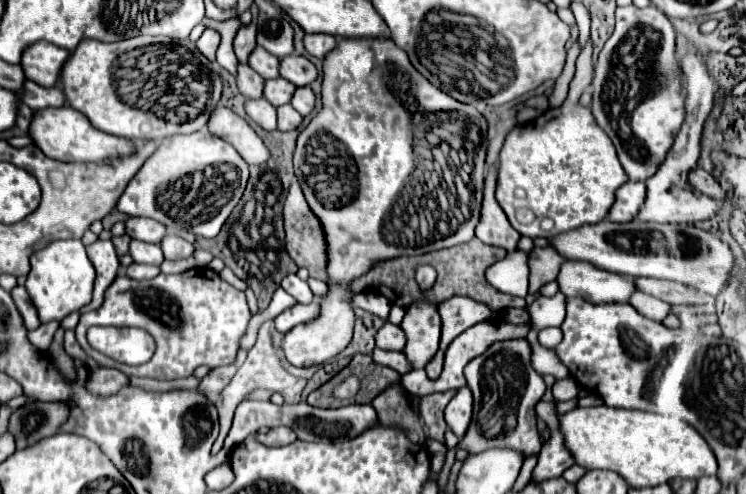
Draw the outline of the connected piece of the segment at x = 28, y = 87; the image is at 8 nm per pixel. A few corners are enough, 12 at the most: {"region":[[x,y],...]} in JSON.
{"region":[[24,80],[22,102],[32,110],[64,106],[58,86],[44,88]]}

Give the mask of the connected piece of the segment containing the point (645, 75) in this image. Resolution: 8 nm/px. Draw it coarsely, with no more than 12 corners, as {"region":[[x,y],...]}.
{"region":[[616,8],[592,114],[630,182],[684,118],[674,26]]}

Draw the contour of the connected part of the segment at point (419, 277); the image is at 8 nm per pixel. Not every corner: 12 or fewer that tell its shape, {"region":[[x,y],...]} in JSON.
{"region":[[428,264],[416,268],[416,282],[428,292],[436,282],[436,270]]}

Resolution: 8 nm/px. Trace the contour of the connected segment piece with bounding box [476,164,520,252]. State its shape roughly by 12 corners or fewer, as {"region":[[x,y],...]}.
{"region":[[497,165],[485,179],[476,236],[516,250],[520,234],[496,202]]}

